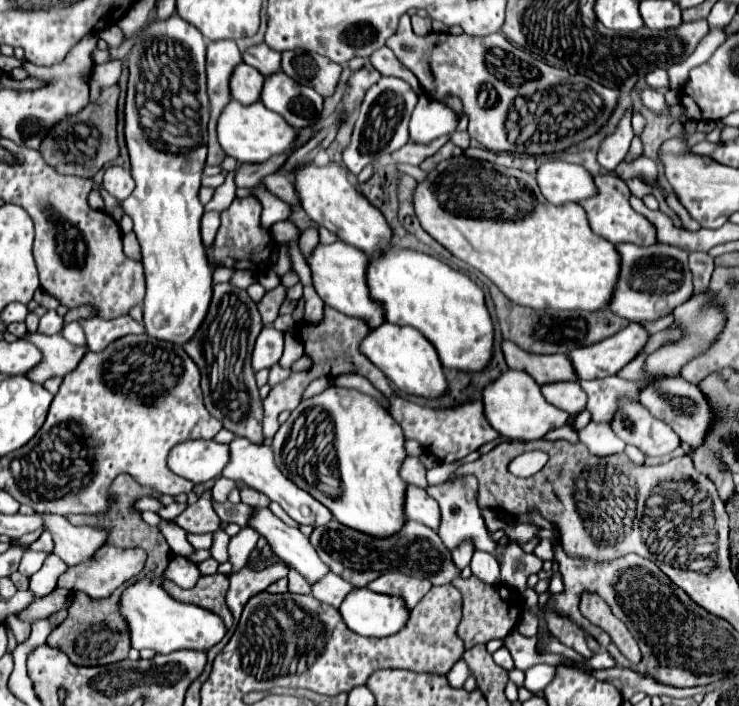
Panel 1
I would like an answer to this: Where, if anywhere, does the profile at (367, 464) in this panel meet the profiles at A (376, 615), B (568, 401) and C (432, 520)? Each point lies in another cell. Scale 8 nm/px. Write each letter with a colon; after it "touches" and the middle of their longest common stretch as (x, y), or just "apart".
A: apart
B: apart
C: touches (404, 503)

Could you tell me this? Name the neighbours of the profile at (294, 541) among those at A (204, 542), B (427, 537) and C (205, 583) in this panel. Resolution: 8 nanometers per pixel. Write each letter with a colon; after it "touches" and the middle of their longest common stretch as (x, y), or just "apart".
A: apart
B: touches (322, 562)
C: apart

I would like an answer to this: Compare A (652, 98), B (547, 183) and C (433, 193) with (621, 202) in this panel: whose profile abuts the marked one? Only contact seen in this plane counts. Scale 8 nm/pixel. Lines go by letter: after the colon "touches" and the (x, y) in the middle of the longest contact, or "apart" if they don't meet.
A: apart
B: touches (594, 194)
C: touches (591, 228)

